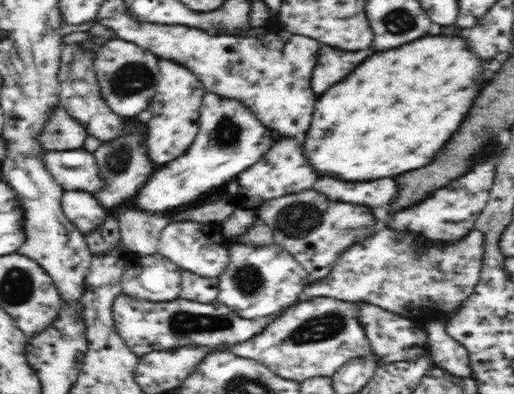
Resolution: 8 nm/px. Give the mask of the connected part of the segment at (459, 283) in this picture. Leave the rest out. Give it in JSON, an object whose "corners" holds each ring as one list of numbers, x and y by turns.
{"corners":[[475,228,471,229,462,239,446,245,445,243,431,243,431,241,423,244,421,235,403,234,401,236,401,232,395,232,395,230,381,230,365,240,357,241,343,251,329,274,305,286,297,302,320,296,345,302,369,302,407,319,412,319,413,312,423,306,437,309,440,312,453,311,473,294,479,282,481,260,485,254,483,246,485,246,485,233]]}

